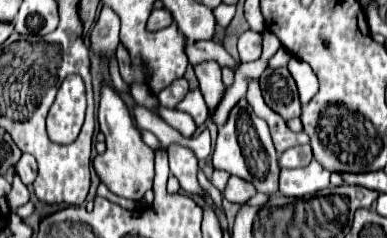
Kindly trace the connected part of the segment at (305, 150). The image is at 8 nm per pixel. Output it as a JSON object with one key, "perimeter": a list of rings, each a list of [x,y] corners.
{"perimeter":[[[309,144],[301,145],[301,147],[291,147],[285,149],[279,155],[279,167],[281,169],[293,169],[293,167],[305,167],[311,163],[311,147]]]}

